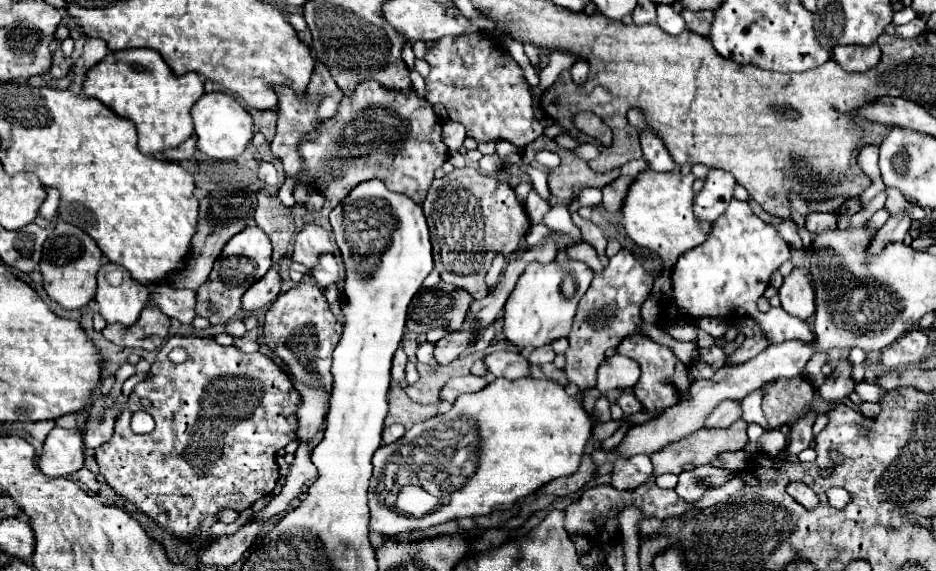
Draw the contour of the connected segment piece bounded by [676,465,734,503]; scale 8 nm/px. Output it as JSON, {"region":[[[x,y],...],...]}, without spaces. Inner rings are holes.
{"region":[[[700,465],[692,471],[684,471],[678,475],[678,485],[676,485],[676,493],[694,503],[698,501],[704,491],[708,487],[718,487],[718,485],[724,485],[728,479],[732,479],[734,473],[728,471],[728,469],[718,469],[714,465]]]}

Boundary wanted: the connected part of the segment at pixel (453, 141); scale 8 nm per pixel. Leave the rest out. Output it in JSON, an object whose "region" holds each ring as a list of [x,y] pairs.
{"region":[[[446,121],[446,123],[442,125],[442,139],[444,139],[444,143],[446,143],[452,151],[460,151],[464,137],[466,137],[464,125],[454,123],[454,121]]]}

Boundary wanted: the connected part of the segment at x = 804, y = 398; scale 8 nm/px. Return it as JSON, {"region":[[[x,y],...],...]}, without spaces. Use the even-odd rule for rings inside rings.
{"region":[[[804,377],[776,379],[762,399],[762,411],[770,429],[794,423],[814,403],[814,387]]]}

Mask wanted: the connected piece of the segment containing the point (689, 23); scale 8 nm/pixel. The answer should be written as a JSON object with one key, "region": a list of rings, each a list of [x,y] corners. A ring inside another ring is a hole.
{"region":[[[684,9],[682,17],[684,17],[686,27],[690,31],[694,31],[698,35],[708,35],[708,29],[710,29],[710,23],[712,23],[710,11],[688,11],[688,9]]]}

